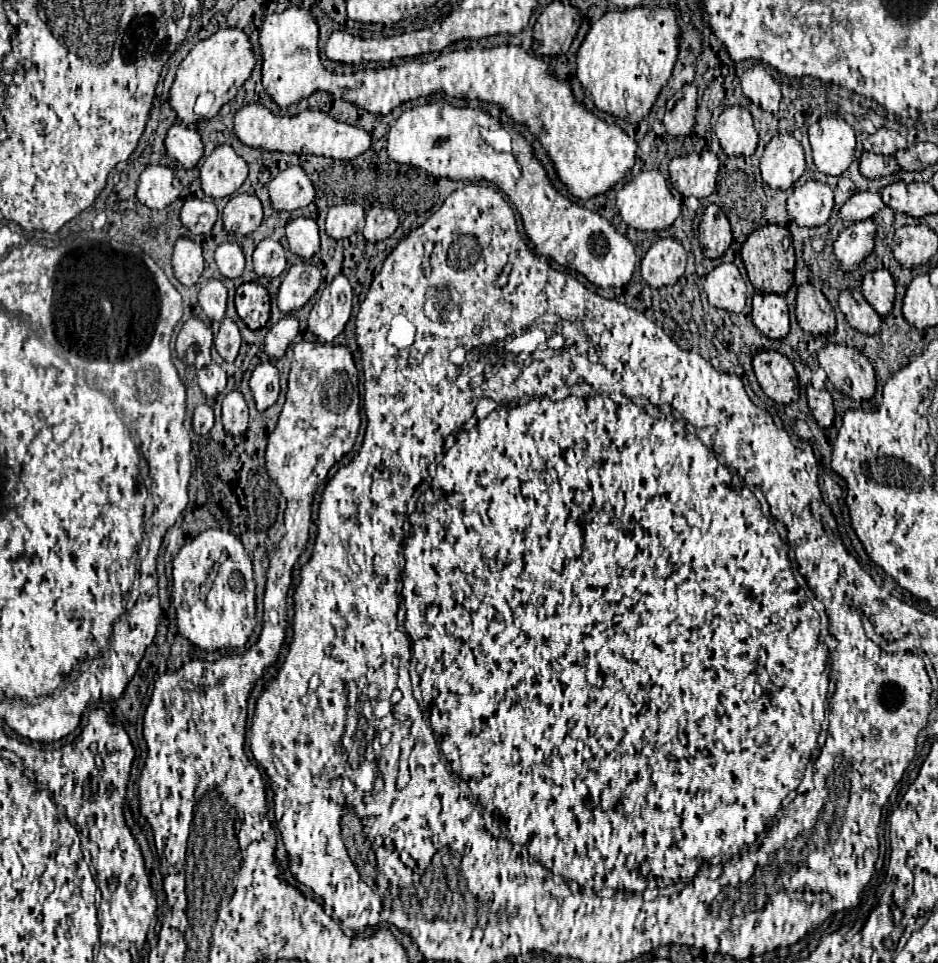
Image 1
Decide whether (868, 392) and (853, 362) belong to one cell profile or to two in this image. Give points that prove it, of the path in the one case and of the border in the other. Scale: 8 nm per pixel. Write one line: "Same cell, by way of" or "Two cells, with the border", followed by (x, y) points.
Same cell, by way of (861, 376)

